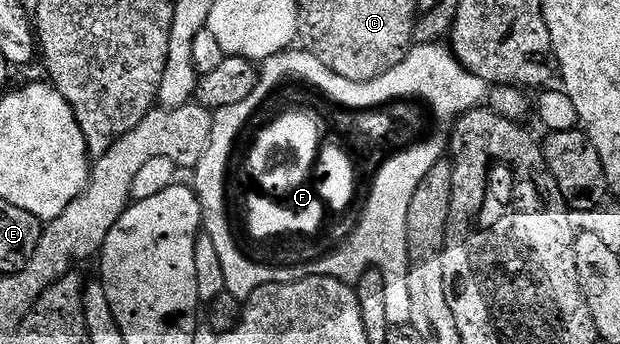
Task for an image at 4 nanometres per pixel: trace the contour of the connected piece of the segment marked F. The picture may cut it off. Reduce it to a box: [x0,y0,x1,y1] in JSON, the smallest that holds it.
[194,43,490,326]

